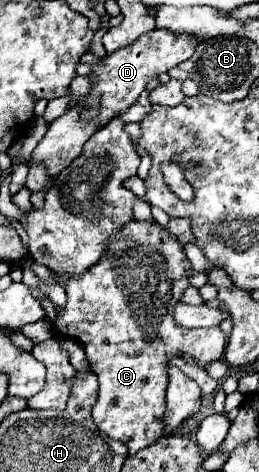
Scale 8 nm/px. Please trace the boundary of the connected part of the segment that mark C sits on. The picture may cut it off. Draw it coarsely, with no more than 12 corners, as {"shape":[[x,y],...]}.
{"shape":[[130,220],[66,290],[54,338],[100,380],[94,424],[130,456],[164,436],[168,362],[222,358],[182,328],[184,246]]}

